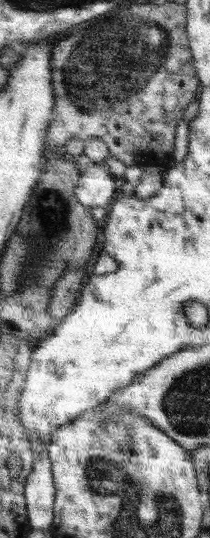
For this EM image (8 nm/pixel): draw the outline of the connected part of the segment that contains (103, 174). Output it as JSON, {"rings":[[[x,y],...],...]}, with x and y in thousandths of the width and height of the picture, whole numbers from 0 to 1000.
{"rings":[[[495,301],[429,305],[429,312],[400,316],[390,327],[371,327],[352,364],[410,387],[514,387],[524,375],[552,368],[514,309]]]}

